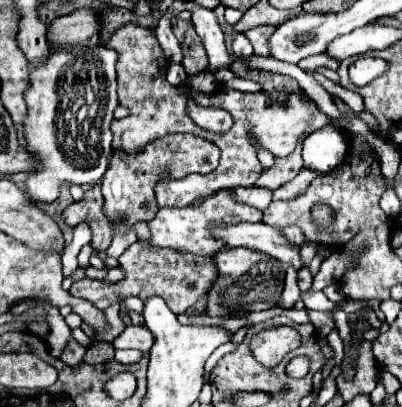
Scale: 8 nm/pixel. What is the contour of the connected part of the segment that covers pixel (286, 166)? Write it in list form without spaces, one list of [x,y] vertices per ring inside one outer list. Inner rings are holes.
[[[302,140],[298,142],[298,146],[296,146],[296,150],[292,154],[288,154],[284,158],[276,158],[274,166],[264,168],[264,172],[258,178],[256,186],[264,186],[264,188],[270,188],[270,190],[276,190],[282,184],[286,184],[288,180],[292,180],[304,166],[300,152],[302,152]]]

